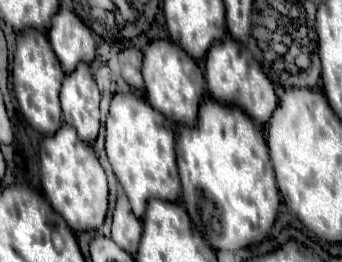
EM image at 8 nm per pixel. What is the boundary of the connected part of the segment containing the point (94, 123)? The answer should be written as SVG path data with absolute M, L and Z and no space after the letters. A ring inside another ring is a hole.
M86 62L78 64L76 70L64 76L60 100L64 122L74 126L84 142L92 144L100 128L100 90Z

